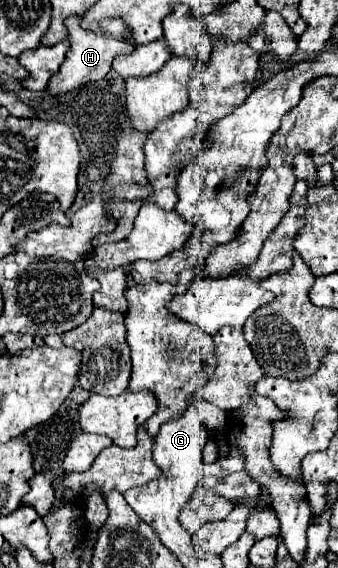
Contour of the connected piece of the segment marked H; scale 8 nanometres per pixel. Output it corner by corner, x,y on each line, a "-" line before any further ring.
80,16
66,18
66,28
70,32
70,36
68,36
68,40
70,40
68,56
64,58
64,62
60,66
60,72
56,72
56,76
52,76
50,82
48,82
48,92
56,94
56,96
72,92
72,90
76,90
76,88
80,88
80,86
84,86
88,82
102,80
110,72
114,56
118,56
118,54
130,54
134,50
132,42
122,40
122,36
126,34
126,24
122,20
106,20
102,24
102,28
110,36
100,36
100,34
88,36
88,30
82,30
82,26
80,26

